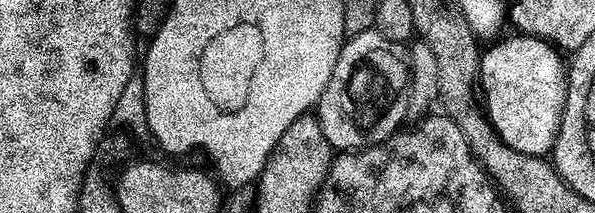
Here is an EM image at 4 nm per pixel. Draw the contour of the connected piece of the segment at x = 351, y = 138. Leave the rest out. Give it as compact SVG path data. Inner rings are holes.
M376 30L350 36L342 45L340 58L336 58L336 66L332 70L332 78L328 78L328 86L324 86L324 94L316 105L318 121L331 148L371 148L374 144L384 143L399 131L404 124L402 119L410 112L410 81L410 61L407 49L403 45L384 38Z

